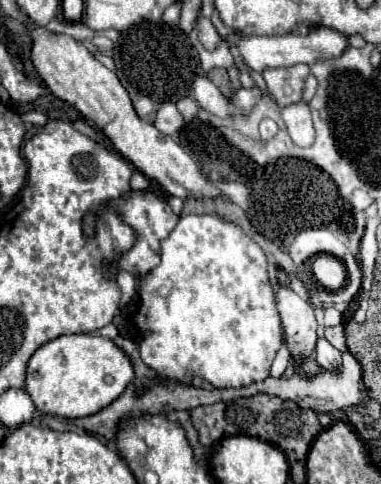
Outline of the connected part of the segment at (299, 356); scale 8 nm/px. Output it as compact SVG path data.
M278 284L274 298L292 362L306 378L322 374L324 370L312 356L316 338L316 316L312 312L312 306L298 294L294 294L290 286L284 284Z

